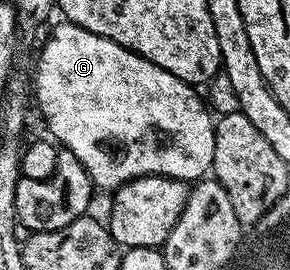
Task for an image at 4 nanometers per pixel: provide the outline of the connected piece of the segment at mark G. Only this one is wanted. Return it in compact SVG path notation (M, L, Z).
M61 22L50 32L50 37L46 40L46 45L42 48L42 53L38 56L38 65L34 68L34 84L32 80L32 96L38 99L38 108L42 111L42 116L46 119L46 124L50 127L49 135L63 149L76 154L76 158L84 166L84 170L90 175L91 181L102 188L117 190L130 180L135 180L137 176L171 176L173 180L185 180L187 182L197 181L205 177L211 171L214 163L214 125L215 121L210 120L210 112L202 108L202 100L197 96L195 89L191 85L184 83L180 78L168 74L160 66L148 62L140 54L112 42L112 38L100 38L100 34L92 34L90 30L84 30L80 26L69 22Z

